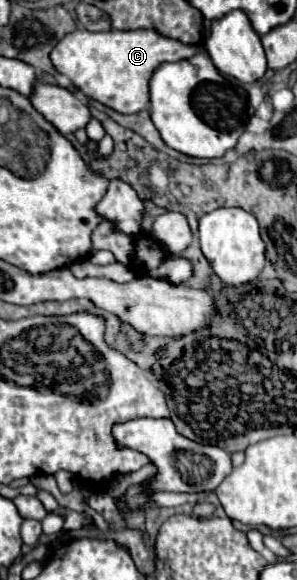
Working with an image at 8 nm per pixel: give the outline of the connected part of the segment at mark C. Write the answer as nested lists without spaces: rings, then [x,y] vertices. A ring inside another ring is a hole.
[[[76,29],[54,47],[50,59],[58,73],[66,75],[84,95],[112,107],[118,113],[136,113],[148,107],[148,83],[162,63],[188,59],[200,51],[204,51],[204,43],[180,43],[178,39],[168,39],[152,29],[110,29],[100,33]]]

